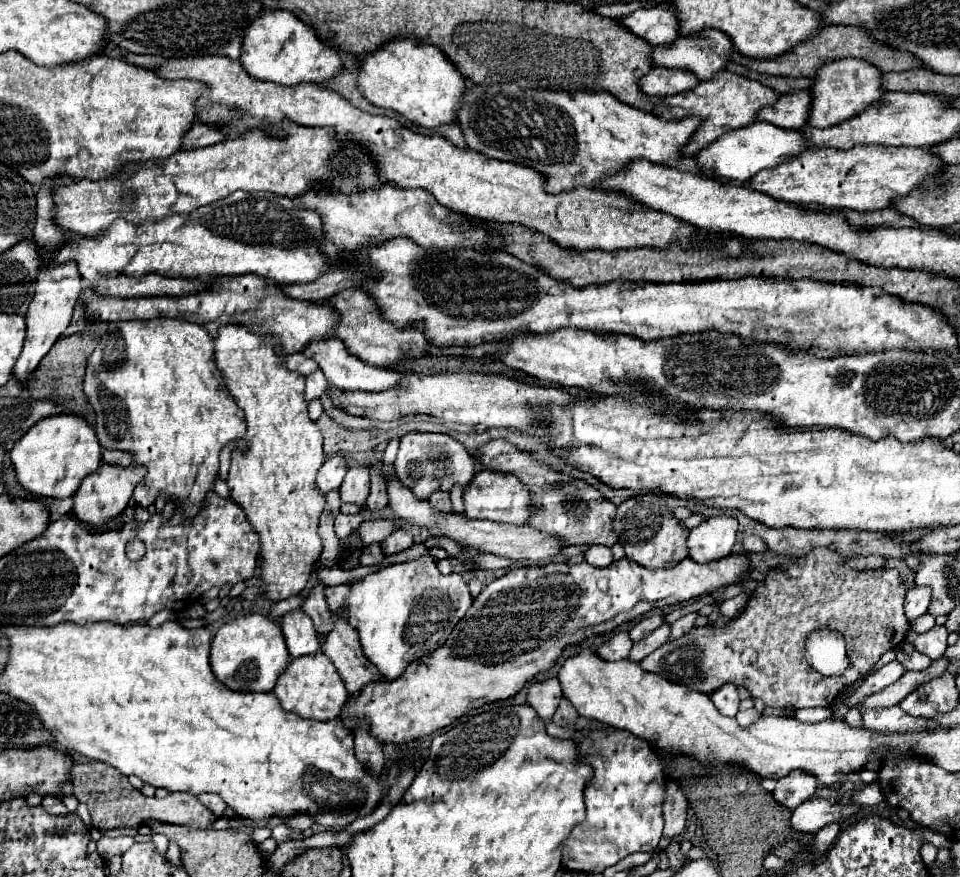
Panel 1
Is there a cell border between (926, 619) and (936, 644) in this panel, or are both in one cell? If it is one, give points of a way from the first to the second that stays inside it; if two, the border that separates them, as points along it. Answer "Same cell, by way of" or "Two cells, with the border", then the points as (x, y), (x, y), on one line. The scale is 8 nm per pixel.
Two cells, with the border (911, 629), (917, 632), (917, 634), (924, 634), (936, 625)

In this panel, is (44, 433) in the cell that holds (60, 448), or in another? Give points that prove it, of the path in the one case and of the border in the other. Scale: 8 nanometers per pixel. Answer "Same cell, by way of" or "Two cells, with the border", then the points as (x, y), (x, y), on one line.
Same cell, by way of (51, 442)

